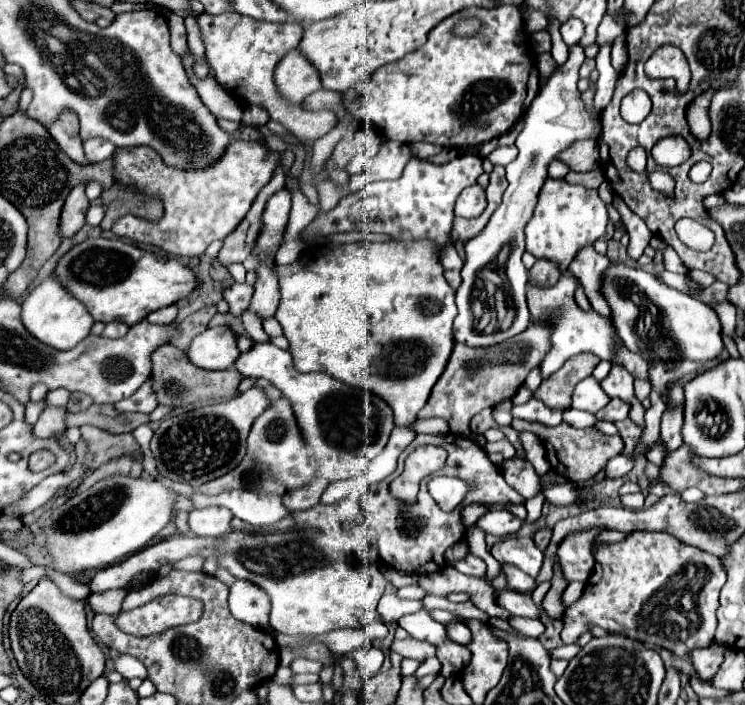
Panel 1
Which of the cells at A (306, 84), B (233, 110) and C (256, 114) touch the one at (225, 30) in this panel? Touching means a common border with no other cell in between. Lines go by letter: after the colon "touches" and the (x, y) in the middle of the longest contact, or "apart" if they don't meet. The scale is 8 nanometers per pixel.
A: touches (275, 82)
B: touches (228, 91)
C: touches (262, 106)

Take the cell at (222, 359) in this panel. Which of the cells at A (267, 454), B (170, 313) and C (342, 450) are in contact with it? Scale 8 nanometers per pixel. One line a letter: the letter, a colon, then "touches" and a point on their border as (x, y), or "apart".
A: apart
B: apart
C: touches (235, 360)

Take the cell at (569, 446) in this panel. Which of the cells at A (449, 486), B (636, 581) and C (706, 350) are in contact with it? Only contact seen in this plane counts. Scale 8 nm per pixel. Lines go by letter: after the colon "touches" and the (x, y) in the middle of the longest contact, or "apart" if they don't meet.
A: apart
B: apart
C: touches (611, 458)

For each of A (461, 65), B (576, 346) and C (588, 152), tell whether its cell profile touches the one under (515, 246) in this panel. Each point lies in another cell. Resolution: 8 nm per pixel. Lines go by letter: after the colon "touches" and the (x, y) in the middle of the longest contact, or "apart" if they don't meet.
A: touches (531, 101)
B: touches (527, 304)
C: touches (573, 143)

